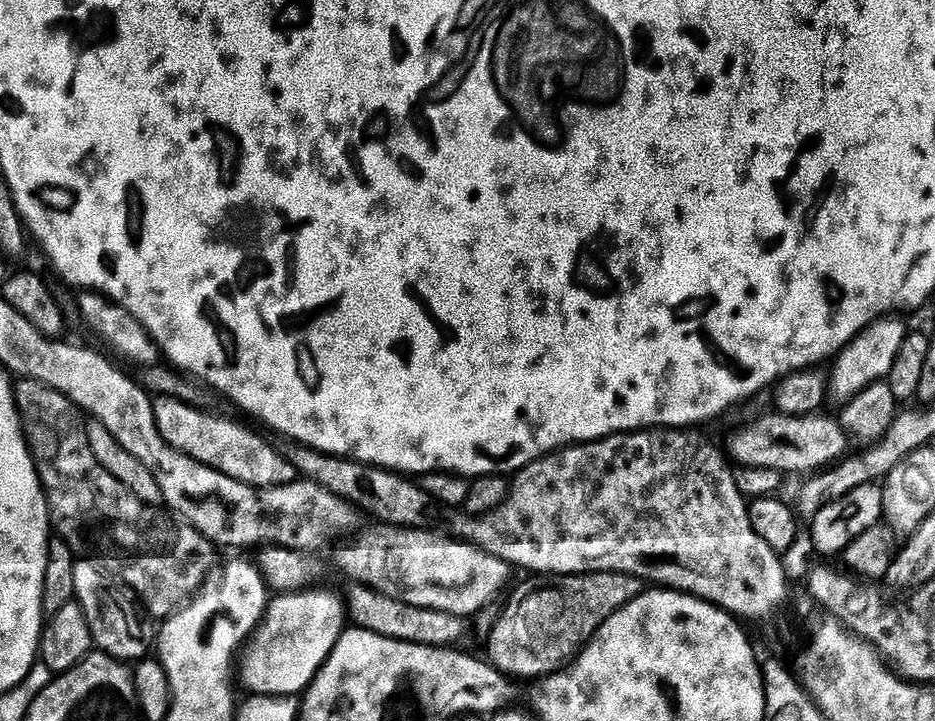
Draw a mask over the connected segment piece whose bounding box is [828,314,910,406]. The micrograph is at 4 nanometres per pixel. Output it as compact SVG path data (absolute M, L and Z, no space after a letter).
M888 314L876 320L869 328L858 333L831 361L828 372L828 395L832 400L836 399L838 405L844 406L872 385L887 381L894 366L894 358L898 358L898 350L902 350L902 342L910 331L909 325L906 326L896 319L900 318Z

